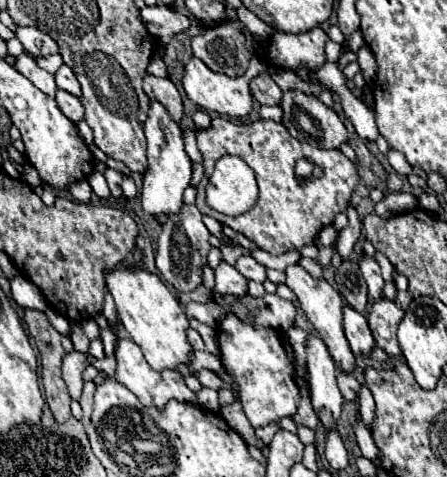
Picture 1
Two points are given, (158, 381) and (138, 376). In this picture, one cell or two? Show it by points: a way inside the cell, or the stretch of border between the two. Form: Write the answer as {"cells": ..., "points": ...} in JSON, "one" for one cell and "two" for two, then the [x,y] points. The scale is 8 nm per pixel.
{"cells":"one","points":[[147,377]]}

